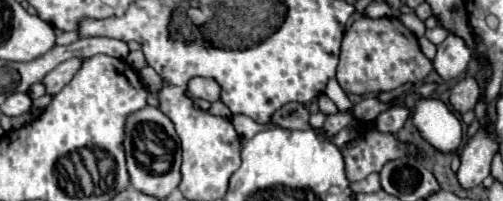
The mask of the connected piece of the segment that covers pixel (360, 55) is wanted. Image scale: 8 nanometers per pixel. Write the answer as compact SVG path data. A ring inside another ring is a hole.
M368 18L354 20L342 40L340 64L336 78L344 92L380 94L396 90L404 84L418 84L432 72L432 62L420 52L416 36L398 18Z

